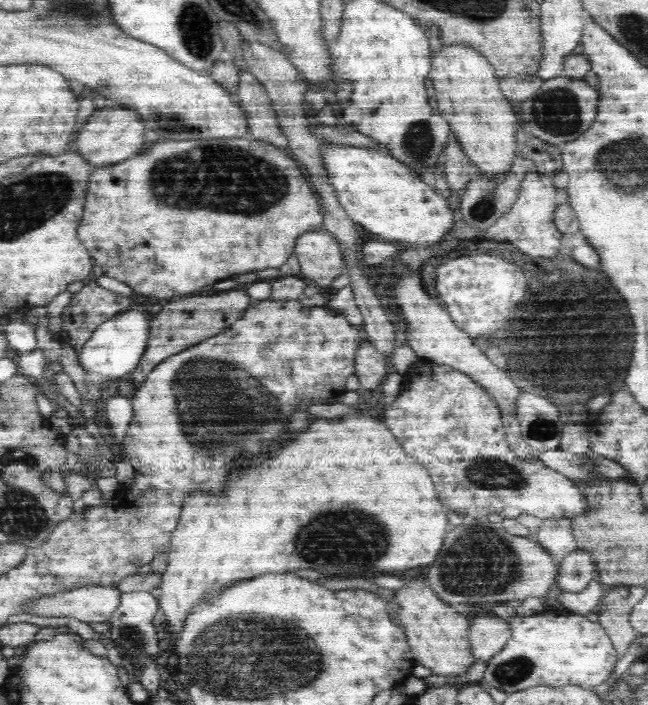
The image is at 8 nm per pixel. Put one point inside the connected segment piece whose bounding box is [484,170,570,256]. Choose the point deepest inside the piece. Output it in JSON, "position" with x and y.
{"position":[529,225]}

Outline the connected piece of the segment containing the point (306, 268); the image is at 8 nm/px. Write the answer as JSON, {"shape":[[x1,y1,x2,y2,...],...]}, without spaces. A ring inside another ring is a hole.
{"shape":[[326,228,298,234,292,254,298,258,301,276,322,291,331,290,332,280,345,272,342,246]]}

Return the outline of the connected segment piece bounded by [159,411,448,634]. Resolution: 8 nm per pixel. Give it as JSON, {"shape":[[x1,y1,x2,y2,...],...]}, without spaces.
{"shape":[[344,414,342,418,328,420,328,418,314,418,302,432,298,432,292,440,288,440,284,446,272,450,264,460,240,466,240,470,228,474,228,480,224,486,214,492,214,490,194,490,188,492,186,500,182,502,182,514,176,522,176,528,171,532,168,550,168,562,162,572,162,582,160,583,161,595,159,596,159,606,164,611,171,623,170,632,180,633,182,624,188,615,188,608,194,604,198,596,204,594,208,588,218,588,222,584,230,584,230,580,238,578,250,578,266,572,294,572,298,568,308,568,316,570,320,574,336,576,336,578,348,578,350,574,362,576,370,570,374,572,392,572,392,570,406,570,414,568,420,564,432,564,434,558,442,546,444,532,446,532,446,514,442,503,438,502,434,486,430,480,428,471,422,468,422,464,414,462,411,456,406,456,404,448,396,440,396,436,388,430,388,426,380,420,376,420,372,414]]}

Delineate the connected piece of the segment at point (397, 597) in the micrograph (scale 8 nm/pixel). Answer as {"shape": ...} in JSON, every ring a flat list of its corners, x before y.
{"shape":[[420,578,404,580,403,587,394,592,394,602,398,604,400,610,396,612,396,620,404,628,410,652,414,659,418,660,418,664,442,675,461,674,473,664,468,644,471,618,457,607,442,600,428,582]]}

